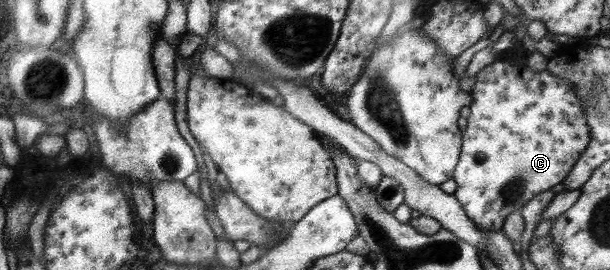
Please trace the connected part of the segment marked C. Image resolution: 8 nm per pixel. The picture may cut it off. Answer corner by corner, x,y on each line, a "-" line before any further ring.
501,60
488,64
481,69
476,75
476,82
471,94
473,94
473,103
469,106
469,118
463,121
462,126
462,148
460,151
459,161
456,164
453,180
456,182
457,188
454,192
455,197
461,203
461,207
465,210
467,217
473,224
477,224
478,228
487,231
501,230
506,217
515,211
520,212
520,208
525,205
527,200
533,196
551,189
551,187
562,183
565,175
569,173
573,163
575,163
583,150
589,143
589,129
585,125
580,101
574,94
574,89
566,82
549,74
547,70
540,72
532,72
527,70
526,62
503,62

